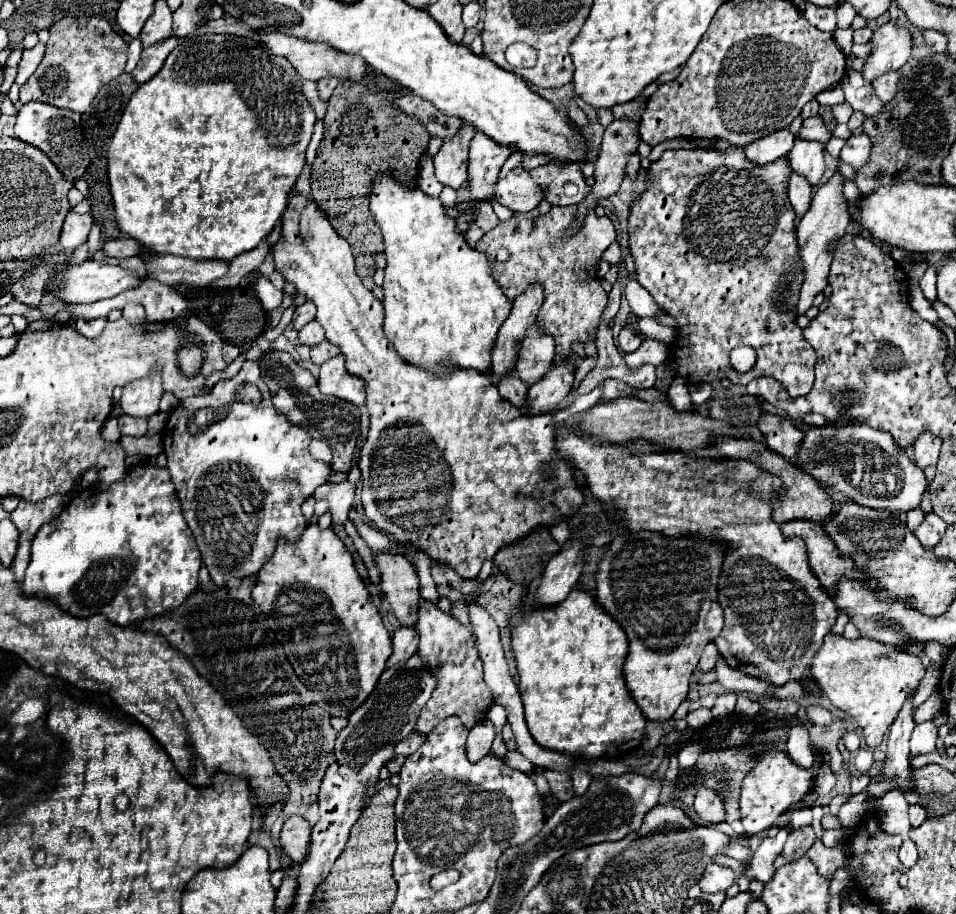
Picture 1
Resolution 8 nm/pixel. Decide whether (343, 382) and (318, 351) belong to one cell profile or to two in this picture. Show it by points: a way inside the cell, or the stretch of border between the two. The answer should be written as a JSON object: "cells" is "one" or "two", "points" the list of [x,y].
{"cells":"two","points":[[319,367],[322,364],[324,364],[324,362],[331,360],[334,356],[337,356],[341,353]]}

